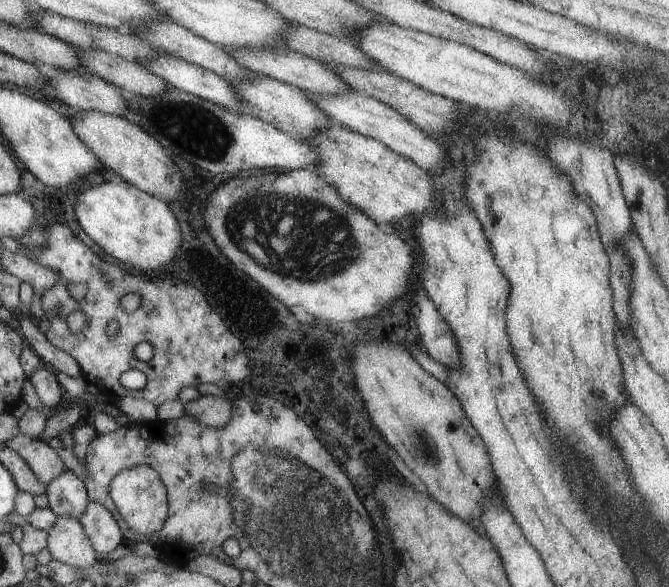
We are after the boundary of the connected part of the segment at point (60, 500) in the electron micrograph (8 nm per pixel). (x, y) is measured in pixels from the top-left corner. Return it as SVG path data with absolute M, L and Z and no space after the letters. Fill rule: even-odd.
M67 468L61 475L51 479L45 488L48 507L57 517L77 519L90 501L84 482Z

